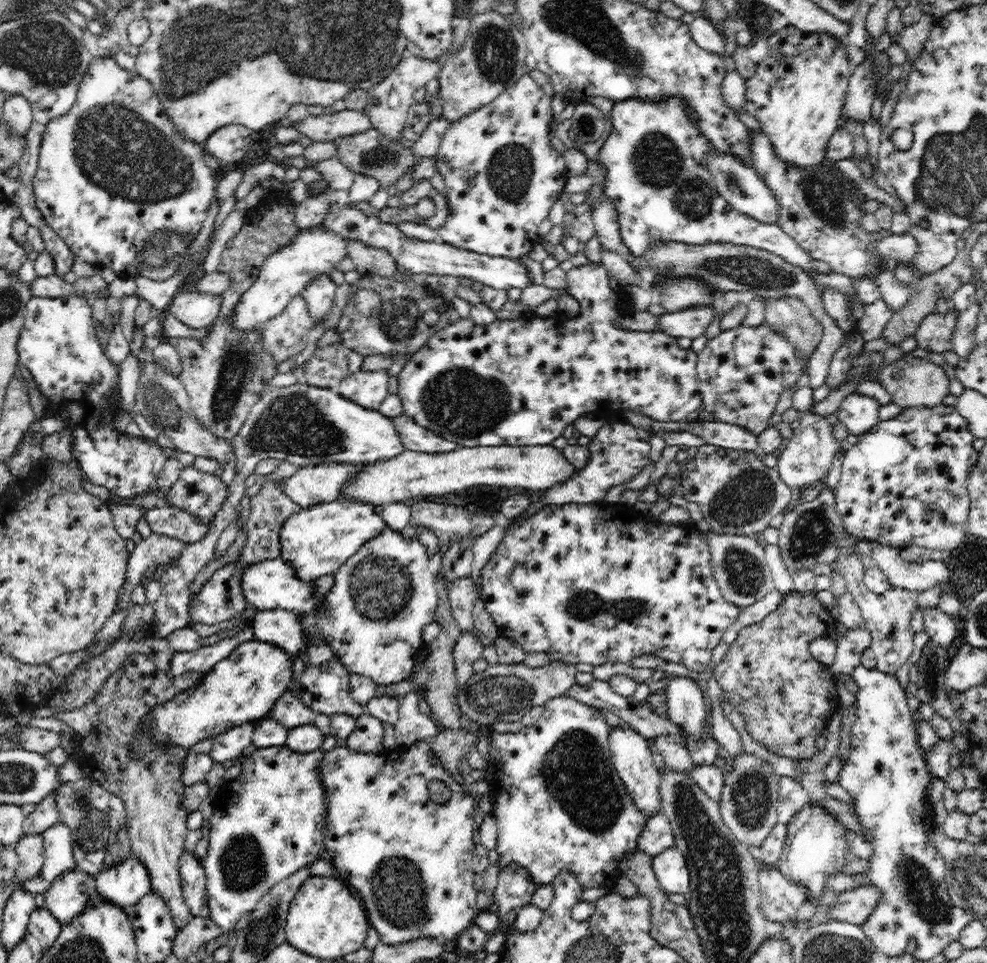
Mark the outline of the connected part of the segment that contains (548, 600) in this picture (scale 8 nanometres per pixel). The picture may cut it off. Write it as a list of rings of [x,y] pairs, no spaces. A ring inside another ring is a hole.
[[[605,502],[546,505],[527,519],[523,519],[518,527],[511,527],[505,532],[496,552],[482,568],[479,585],[481,599],[494,620],[499,635],[514,639],[526,652],[546,653],[551,661],[562,660],[572,665],[584,662],[594,667],[605,662],[629,664],[632,658],[642,654],[654,654],[658,658],[678,662],[687,669],[701,673],[708,668],[712,650],[716,648],[726,629],[736,622],[745,609],[724,599],[724,594],[713,576],[714,564],[708,536],[707,532],[701,532],[689,522],[681,525],[661,522],[660,526],[652,526],[652,520],[634,520],[628,516],[621,516],[620,512],[616,511],[616,506],[610,506]]]

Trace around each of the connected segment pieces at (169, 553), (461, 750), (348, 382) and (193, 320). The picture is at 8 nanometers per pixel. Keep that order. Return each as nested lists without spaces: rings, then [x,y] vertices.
[[[151,534],[135,546],[128,558],[125,582],[123,588],[118,590],[119,596],[113,614],[130,608],[132,591],[151,567],[172,565],[188,545],[176,538]]]
[[[464,729],[444,730],[432,737],[430,749],[444,770],[459,777],[461,774],[458,764],[466,758],[474,744],[476,744],[476,735]]]
[[[358,371],[344,378],[335,388],[338,394],[362,408],[377,410],[388,396],[388,378],[386,371]]]
[[[187,288],[173,298],[167,312],[184,325],[192,329],[201,329],[210,327],[216,320],[220,304],[222,304],[221,295],[204,294]]]

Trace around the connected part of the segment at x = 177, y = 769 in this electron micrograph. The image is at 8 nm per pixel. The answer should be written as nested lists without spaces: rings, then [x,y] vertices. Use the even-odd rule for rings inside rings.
[[[134,653],[123,662],[124,678],[112,702],[97,716],[98,724],[83,737],[74,736],[74,755],[79,760],[86,776],[103,789],[124,800],[128,813],[128,837],[130,854],[148,869],[150,891],[160,895],[166,903],[172,923],[183,929],[191,920],[192,913],[184,902],[179,860],[182,856],[184,838],[188,834],[186,822],[189,816],[182,809],[184,783],[180,779],[182,762],[191,750],[180,747],[156,747],[148,743],[142,733],[142,716],[146,716],[156,704],[170,700],[179,690],[175,680],[166,672],[156,669],[146,655]],[[130,744],[137,744],[141,757],[130,759]]]

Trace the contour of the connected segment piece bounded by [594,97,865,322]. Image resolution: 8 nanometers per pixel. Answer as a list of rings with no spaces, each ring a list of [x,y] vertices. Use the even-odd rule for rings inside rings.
[[[673,97],[672,99],[652,101],[650,99],[636,99],[614,103],[609,112],[612,119],[612,132],[601,145],[594,163],[606,169],[602,187],[603,199],[613,204],[618,219],[618,231],[622,246],[632,256],[640,256],[648,250],[648,246],[656,240],[673,240],[686,244],[732,243],[751,246],[774,253],[794,267],[800,267],[808,273],[810,281],[823,293],[826,289],[840,291],[846,299],[849,315],[858,322],[864,316],[865,304],[857,297],[853,290],[852,279],[838,273],[824,274],[816,272],[812,266],[810,255],[784,233],[776,224],[764,224],[751,216],[742,214],[730,207],[730,204],[717,192],[714,177],[703,163],[708,154],[714,152],[713,145],[700,133],[696,127],[698,117],[688,105],[686,99]]]

